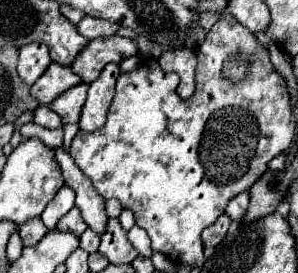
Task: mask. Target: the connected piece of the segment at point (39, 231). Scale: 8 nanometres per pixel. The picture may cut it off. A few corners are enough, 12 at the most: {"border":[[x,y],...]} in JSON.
{"border":[[40,219],[18,229],[24,245],[36,245],[48,233]]}

